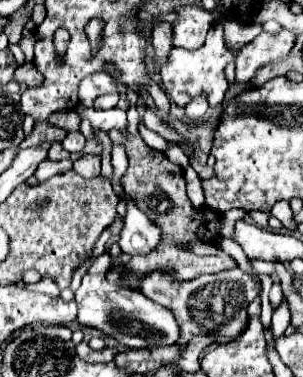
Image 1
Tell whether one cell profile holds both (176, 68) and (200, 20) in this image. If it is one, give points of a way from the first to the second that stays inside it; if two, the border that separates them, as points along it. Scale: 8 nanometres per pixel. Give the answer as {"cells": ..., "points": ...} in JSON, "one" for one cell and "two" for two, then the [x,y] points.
{"cells":"two","points":[[173,47],[185,48],[186,50],[201,48],[206,41],[209,29],[215,21]]}

